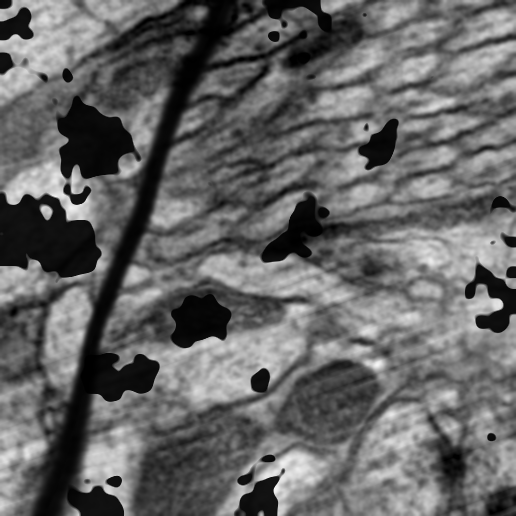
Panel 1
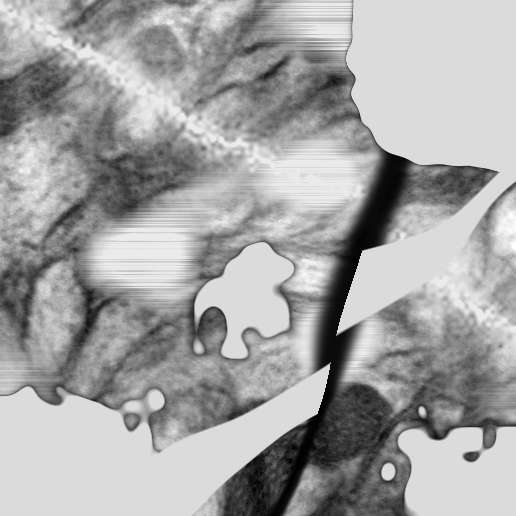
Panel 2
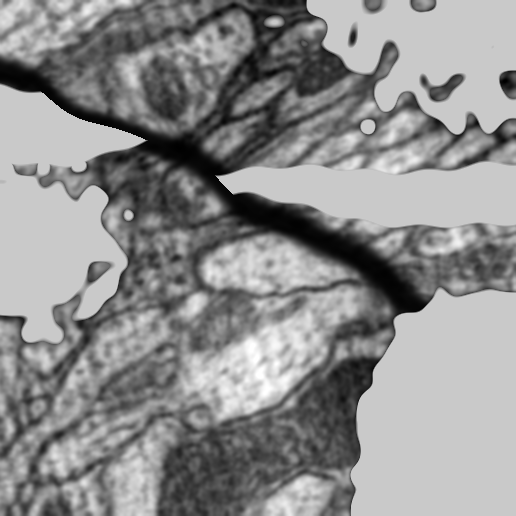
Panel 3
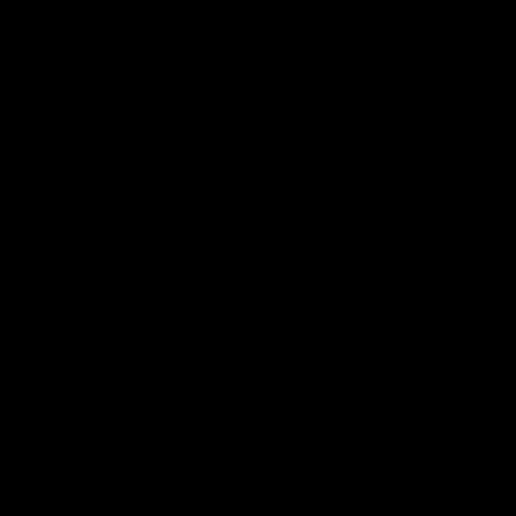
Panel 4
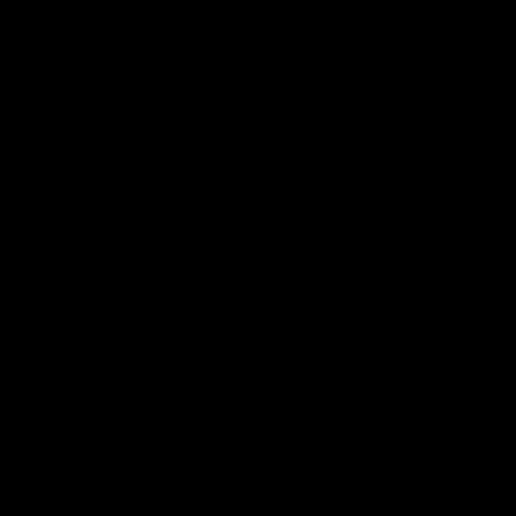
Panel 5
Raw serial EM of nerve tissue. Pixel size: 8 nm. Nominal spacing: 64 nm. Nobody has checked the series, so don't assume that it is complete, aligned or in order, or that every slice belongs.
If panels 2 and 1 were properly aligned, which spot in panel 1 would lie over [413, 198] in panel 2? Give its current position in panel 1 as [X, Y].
[459, 219]

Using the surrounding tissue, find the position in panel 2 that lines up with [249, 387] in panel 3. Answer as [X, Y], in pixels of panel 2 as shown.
[273, 368]

